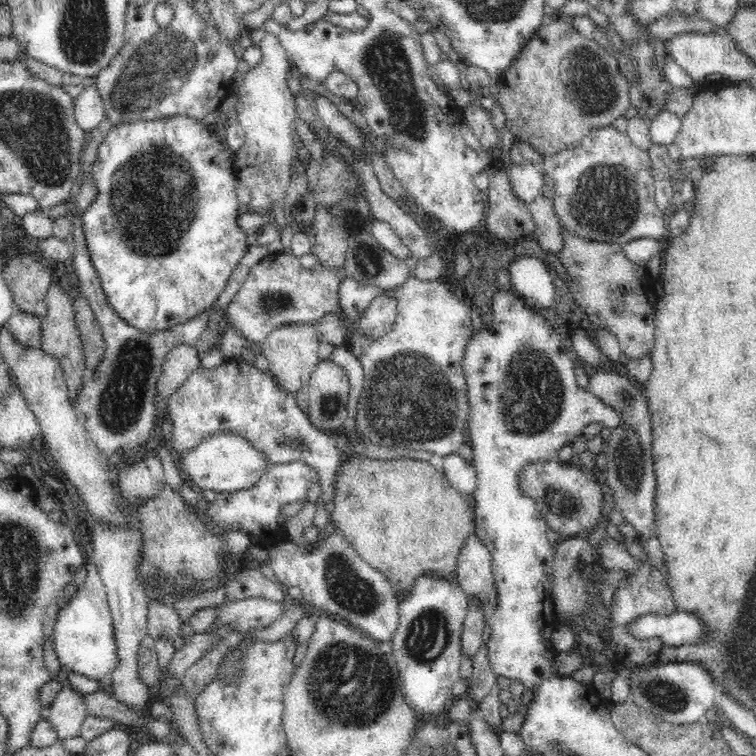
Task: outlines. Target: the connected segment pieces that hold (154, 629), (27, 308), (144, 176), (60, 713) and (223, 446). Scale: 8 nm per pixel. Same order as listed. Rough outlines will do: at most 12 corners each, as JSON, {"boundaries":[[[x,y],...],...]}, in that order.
{"boundaries":[[[148,602],[147,634],[172,640],[180,633],[174,606]],[[33,252],[10,257],[1,274],[18,312],[42,320],[52,264]],[[113,125],[82,214],[112,311],[208,310],[248,252],[230,151]],[[65,685],[47,720],[61,740],[81,736],[84,698]],[[216,433],[177,467],[202,492],[252,488],[267,456],[248,439]]]}

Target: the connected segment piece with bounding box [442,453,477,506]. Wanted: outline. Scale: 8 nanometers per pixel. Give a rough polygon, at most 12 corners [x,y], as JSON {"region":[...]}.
{"region":[[455,453],[443,459],[449,486],[473,506],[477,476],[472,463]]}

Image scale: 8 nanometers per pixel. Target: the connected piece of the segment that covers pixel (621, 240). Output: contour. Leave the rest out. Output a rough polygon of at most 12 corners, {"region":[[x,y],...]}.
{"region":[[612,126],[544,157],[567,232],[667,241],[648,151]]}

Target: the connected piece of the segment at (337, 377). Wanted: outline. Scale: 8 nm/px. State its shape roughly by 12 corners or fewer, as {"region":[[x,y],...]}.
{"region":[[318,362],[307,387],[311,424],[328,432],[348,416],[346,371]]}

